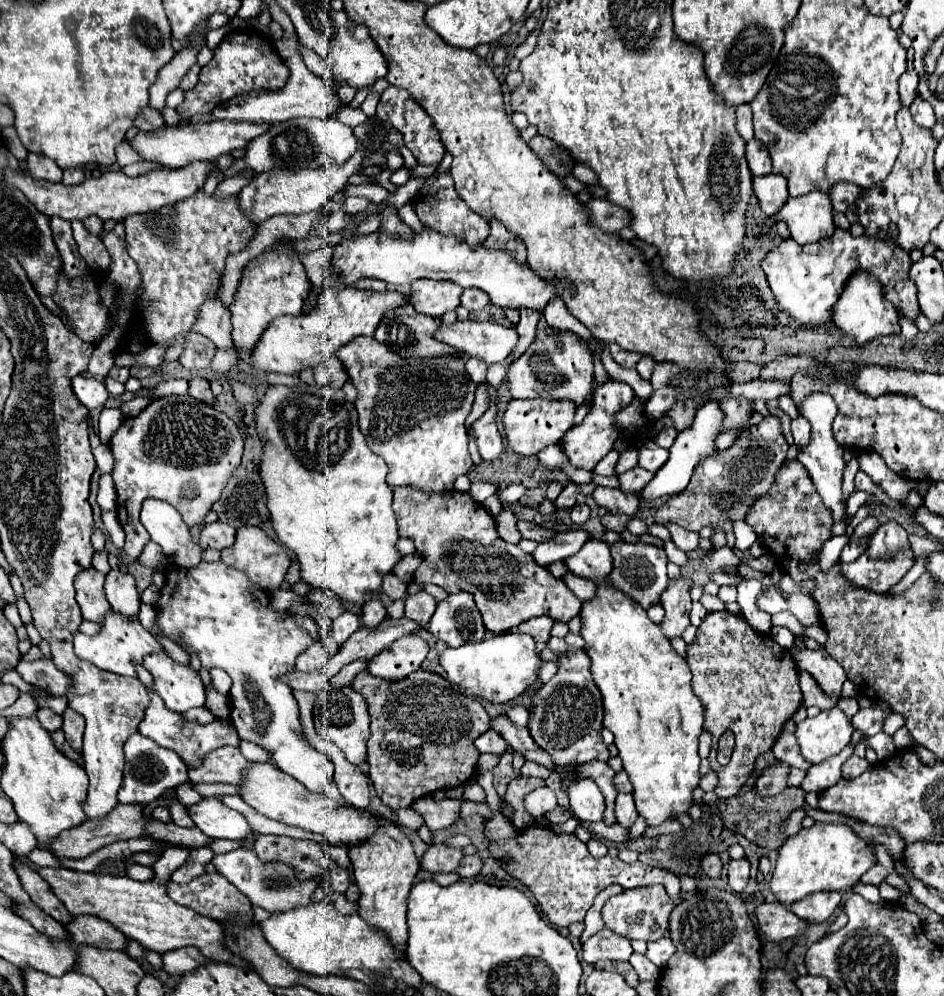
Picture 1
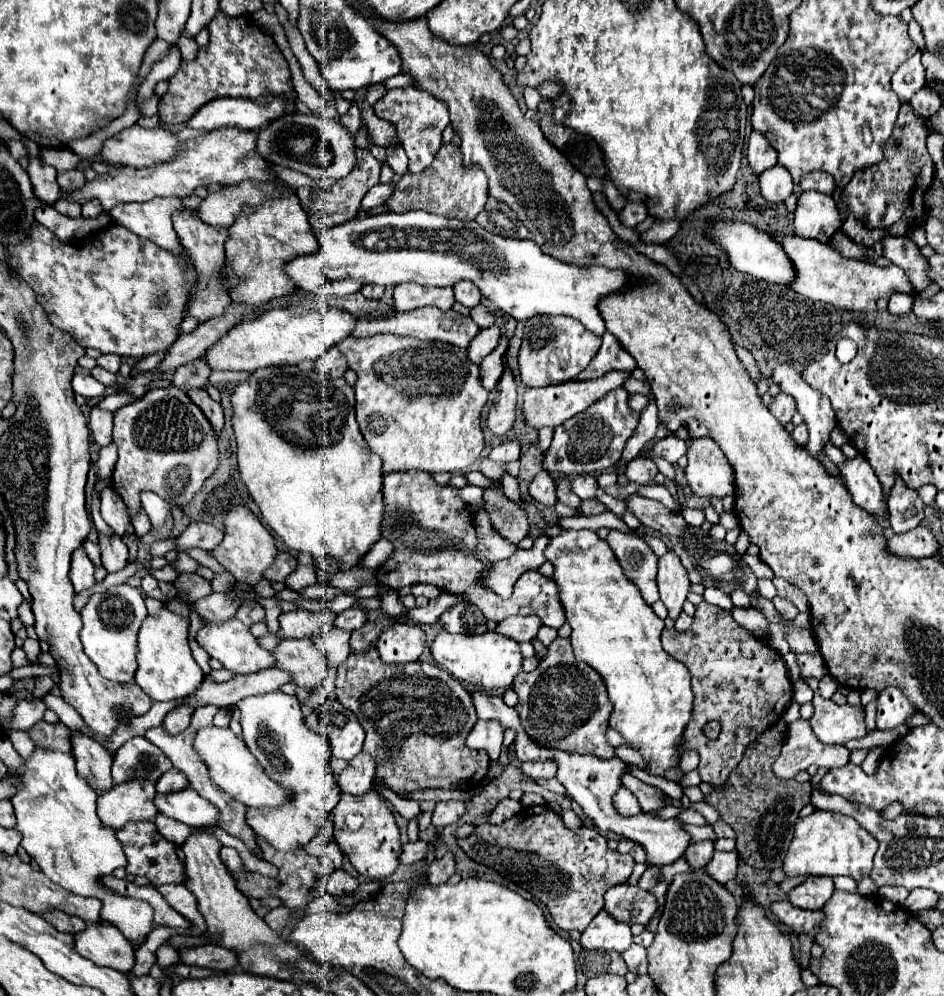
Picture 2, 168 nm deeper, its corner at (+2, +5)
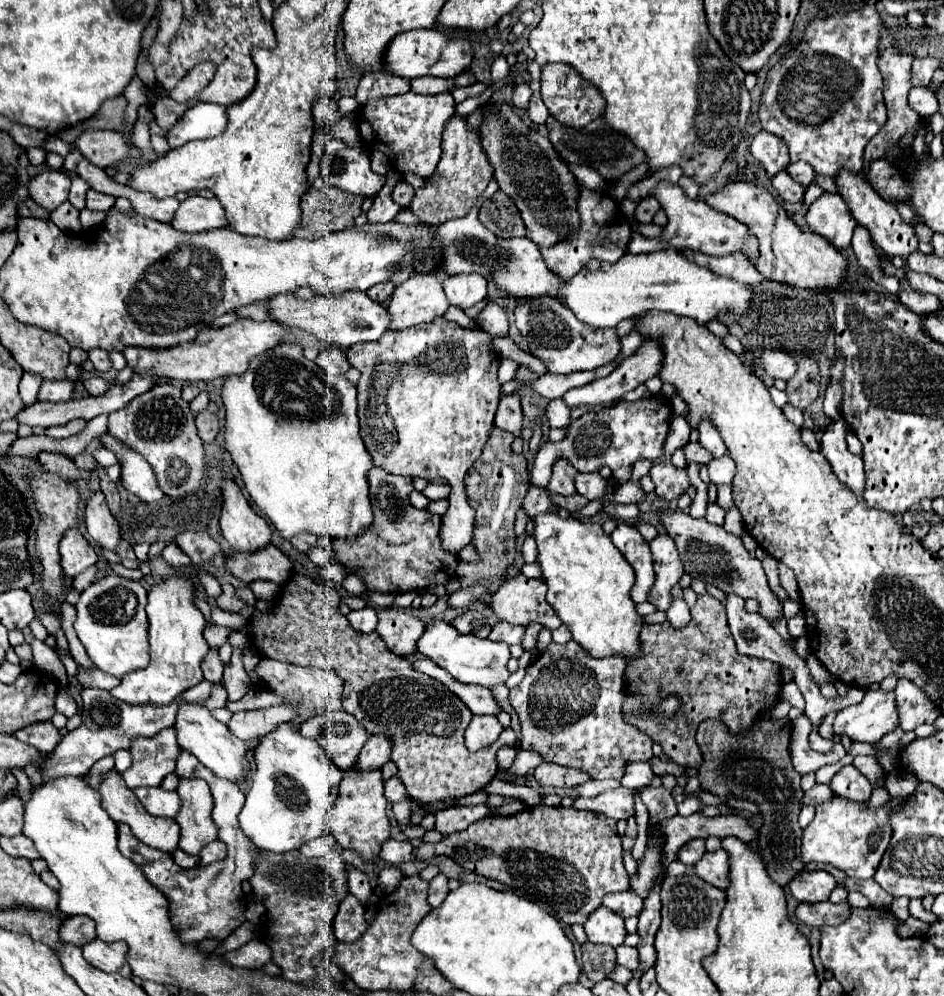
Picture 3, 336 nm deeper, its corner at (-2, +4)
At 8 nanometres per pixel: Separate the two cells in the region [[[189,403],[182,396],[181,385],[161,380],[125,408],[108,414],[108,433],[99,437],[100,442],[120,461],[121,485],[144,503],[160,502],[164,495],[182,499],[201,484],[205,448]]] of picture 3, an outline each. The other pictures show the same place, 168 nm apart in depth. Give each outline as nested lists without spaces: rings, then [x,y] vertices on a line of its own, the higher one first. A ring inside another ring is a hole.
[[[161,380],[125,408],[108,414],[108,434],[149,462],[159,489],[170,499],[182,499],[196,491],[205,474],[204,443],[189,403],[182,396],[181,385]]]
[[[108,433],[99,438],[102,446],[112,451],[120,461],[121,485],[144,503],[160,502],[164,493],[157,485],[155,473],[149,462],[137,452],[114,440]]]

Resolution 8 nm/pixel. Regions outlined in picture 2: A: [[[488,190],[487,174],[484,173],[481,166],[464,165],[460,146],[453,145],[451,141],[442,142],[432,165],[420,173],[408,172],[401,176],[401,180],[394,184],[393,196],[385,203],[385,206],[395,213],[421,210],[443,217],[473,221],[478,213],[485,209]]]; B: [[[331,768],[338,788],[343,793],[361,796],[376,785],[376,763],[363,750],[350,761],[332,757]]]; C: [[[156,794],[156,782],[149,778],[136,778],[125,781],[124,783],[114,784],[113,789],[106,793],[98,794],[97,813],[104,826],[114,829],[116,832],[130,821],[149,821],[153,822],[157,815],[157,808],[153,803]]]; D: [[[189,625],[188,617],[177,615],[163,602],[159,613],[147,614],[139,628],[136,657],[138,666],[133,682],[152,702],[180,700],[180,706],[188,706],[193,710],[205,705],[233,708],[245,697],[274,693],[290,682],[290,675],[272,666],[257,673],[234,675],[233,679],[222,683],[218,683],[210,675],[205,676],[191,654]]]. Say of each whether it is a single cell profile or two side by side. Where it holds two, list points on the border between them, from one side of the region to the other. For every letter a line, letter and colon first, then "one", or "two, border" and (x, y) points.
A: one
B: one
C: one
D: two, border (205, 676), (192, 693), (185, 695), (180, 700)

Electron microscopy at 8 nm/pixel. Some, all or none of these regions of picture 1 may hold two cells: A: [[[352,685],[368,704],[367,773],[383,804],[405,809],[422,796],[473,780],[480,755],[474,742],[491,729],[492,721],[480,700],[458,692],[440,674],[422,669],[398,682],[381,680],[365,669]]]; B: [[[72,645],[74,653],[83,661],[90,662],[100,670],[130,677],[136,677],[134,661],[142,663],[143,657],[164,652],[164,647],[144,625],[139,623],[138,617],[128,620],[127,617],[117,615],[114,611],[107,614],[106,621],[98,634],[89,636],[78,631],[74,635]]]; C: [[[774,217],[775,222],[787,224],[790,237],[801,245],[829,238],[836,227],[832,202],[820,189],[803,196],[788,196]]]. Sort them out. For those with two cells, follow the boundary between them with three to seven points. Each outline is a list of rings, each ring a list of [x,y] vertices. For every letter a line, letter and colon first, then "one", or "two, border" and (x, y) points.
A: one
B: one
C: one

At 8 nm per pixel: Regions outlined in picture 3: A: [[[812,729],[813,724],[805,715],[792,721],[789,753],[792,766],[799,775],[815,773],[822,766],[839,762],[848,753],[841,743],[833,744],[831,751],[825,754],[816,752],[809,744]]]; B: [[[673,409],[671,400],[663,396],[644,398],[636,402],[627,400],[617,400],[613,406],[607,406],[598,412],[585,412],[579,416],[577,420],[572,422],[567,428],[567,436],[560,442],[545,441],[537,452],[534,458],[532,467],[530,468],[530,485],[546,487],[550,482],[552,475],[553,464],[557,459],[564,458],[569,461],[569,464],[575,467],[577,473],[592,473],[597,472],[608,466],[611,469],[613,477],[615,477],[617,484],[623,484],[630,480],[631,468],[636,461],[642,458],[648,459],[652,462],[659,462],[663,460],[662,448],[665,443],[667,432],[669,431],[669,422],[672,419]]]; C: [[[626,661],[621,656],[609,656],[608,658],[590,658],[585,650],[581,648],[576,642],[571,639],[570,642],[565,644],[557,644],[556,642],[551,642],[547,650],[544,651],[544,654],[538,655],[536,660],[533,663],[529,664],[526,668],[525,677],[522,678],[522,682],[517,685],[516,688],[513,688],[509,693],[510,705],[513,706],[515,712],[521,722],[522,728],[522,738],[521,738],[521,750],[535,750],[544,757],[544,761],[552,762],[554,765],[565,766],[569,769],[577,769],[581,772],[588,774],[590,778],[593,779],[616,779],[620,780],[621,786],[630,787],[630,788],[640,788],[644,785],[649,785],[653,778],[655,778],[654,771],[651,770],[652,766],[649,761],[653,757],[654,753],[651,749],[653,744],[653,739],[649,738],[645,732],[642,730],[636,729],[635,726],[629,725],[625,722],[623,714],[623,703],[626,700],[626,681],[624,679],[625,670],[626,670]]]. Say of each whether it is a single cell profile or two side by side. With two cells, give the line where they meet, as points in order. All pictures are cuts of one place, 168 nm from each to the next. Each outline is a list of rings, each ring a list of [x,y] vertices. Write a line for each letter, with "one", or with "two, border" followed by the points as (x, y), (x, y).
A: one
B: one
C: two, border (648, 761), (631, 760), (623, 768), (620, 779)

